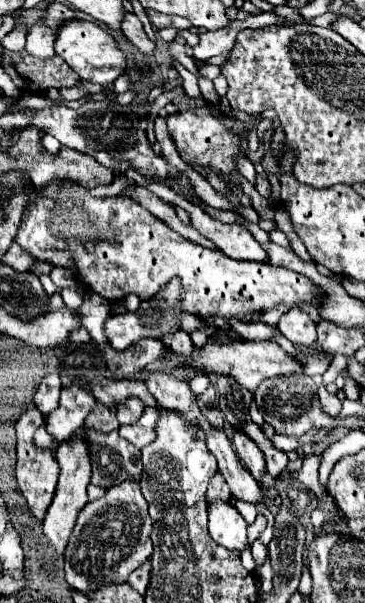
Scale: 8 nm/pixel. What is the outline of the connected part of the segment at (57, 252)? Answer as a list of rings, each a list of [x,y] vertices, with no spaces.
[[[58,176],[40,194],[32,182],[28,182],[26,192],[28,206],[24,208],[16,242],[34,262],[72,270],[80,284],[108,302],[120,302],[128,294],[136,294],[142,302],[152,300],[172,278],[180,278],[184,302],[180,310],[200,318],[234,316],[250,320],[258,318],[262,310],[280,304],[294,308],[300,302],[310,302],[318,308],[318,298],[314,296],[318,288],[308,278],[264,262],[238,262],[220,250],[202,248],[170,230],[128,196],[96,198],[76,180]]]

